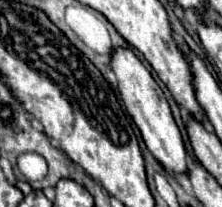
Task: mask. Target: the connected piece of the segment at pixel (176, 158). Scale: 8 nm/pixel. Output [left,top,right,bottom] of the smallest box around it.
[110,47,188,173]

